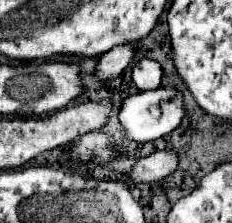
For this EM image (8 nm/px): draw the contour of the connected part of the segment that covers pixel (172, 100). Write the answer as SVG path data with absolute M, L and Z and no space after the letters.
M171 87L163 89L153 89L153 91L141 91L137 95L129 95L123 99L117 119L123 127L123 133L129 141L135 143L145 143L145 141L153 141L159 139L167 133L171 133L175 127L179 127L181 119L183 119L185 107L183 107L183 95Z

